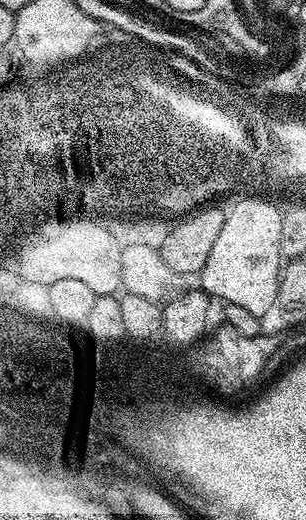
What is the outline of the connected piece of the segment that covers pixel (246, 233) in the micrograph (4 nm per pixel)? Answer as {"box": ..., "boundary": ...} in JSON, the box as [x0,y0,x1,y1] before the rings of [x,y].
{"box":[201,197,284,317],"boundary":[[[243,197],[240,203],[229,207],[225,225],[209,253],[209,261],[205,261],[201,276],[202,290],[212,300],[239,305],[260,317],[271,311],[284,262],[281,253],[283,211],[270,202],[272,200],[267,197]]]}

